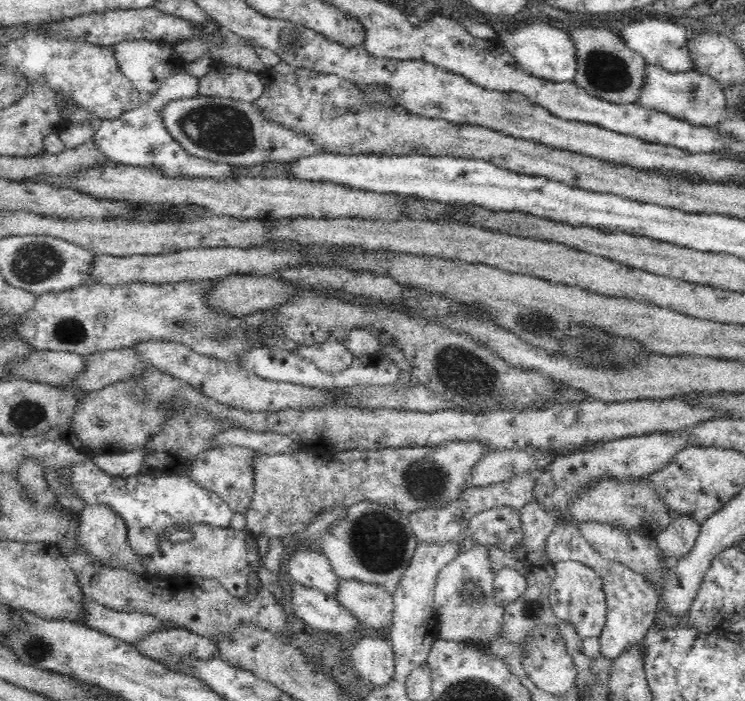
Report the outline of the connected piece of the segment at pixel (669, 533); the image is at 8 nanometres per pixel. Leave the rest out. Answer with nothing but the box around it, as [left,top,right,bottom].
[656,514,701,561]

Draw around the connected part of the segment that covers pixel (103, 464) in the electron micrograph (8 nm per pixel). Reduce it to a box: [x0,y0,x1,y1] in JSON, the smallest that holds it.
[93,447,145,478]

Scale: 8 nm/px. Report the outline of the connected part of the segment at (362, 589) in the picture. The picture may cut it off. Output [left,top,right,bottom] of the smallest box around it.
[335,577,393,631]

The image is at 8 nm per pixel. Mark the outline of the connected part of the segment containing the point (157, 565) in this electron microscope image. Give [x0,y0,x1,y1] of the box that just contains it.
[140,522,260,599]

